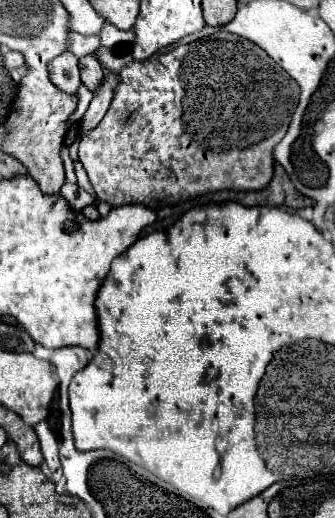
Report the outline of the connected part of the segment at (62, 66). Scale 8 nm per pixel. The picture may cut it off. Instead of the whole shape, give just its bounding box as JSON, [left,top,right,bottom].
[49,52,81,94]

